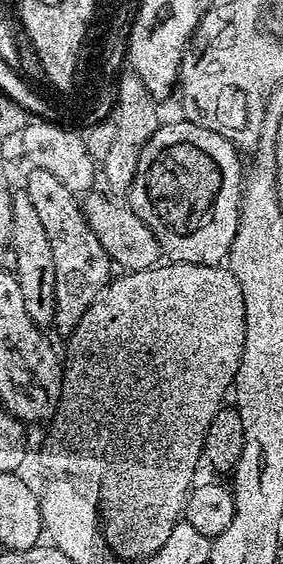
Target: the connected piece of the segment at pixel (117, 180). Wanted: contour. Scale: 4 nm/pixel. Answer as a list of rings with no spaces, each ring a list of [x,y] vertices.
[[[124,73],[119,76],[116,85],[116,101],[114,108],[114,142],[111,143],[108,152],[102,156],[104,163],[104,179],[108,182],[107,190],[127,192],[128,186],[132,184],[132,178],[136,172],[138,165],[138,157],[142,153],[142,149],[146,145],[146,141],[150,141],[150,137],[154,137],[154,133],[162,126],[162,118],[160,119],[160,111],[157,100],[149,95],[146,85],[133,73]]]

